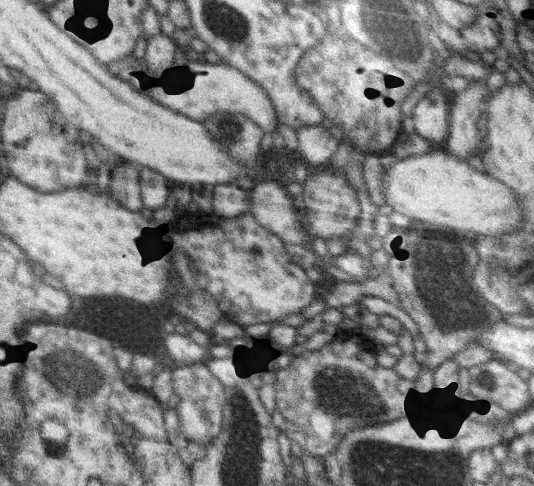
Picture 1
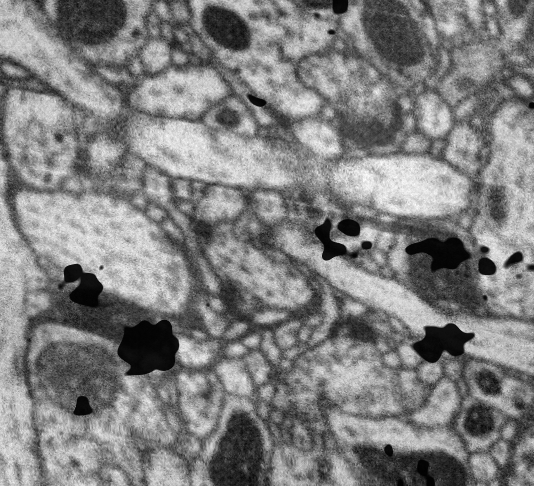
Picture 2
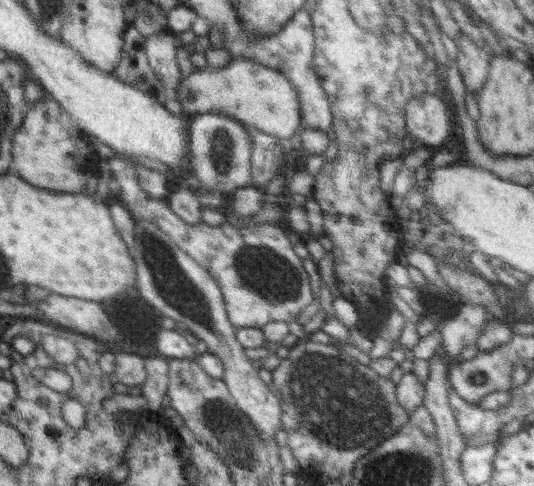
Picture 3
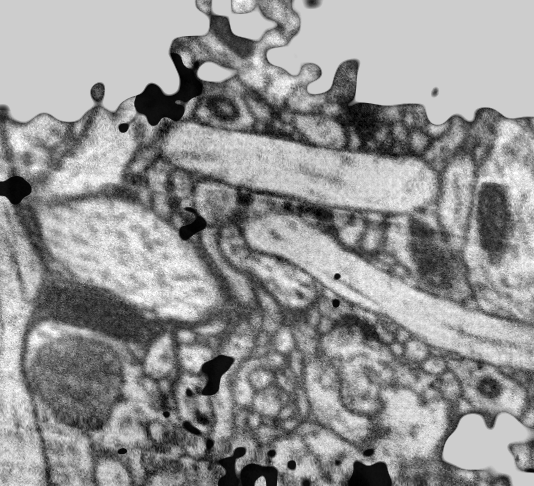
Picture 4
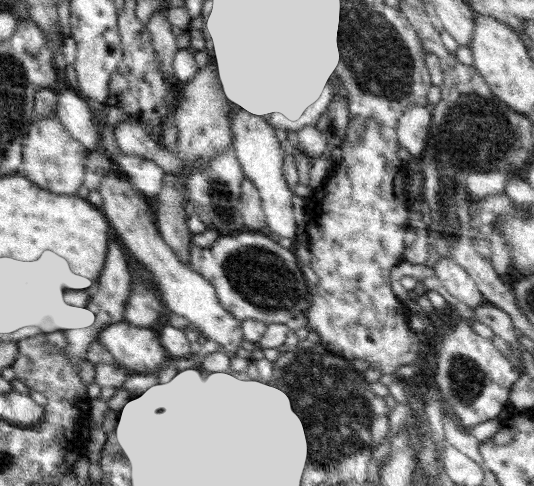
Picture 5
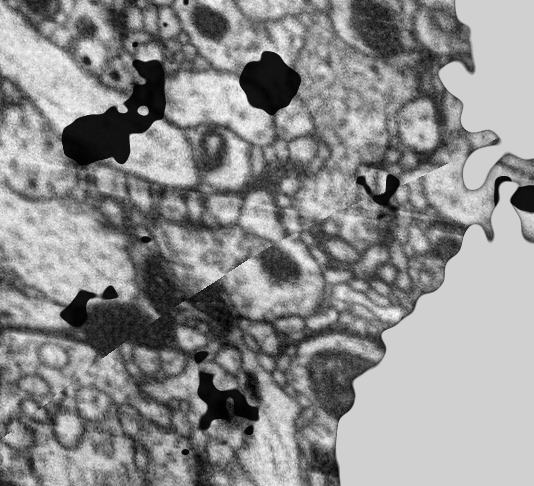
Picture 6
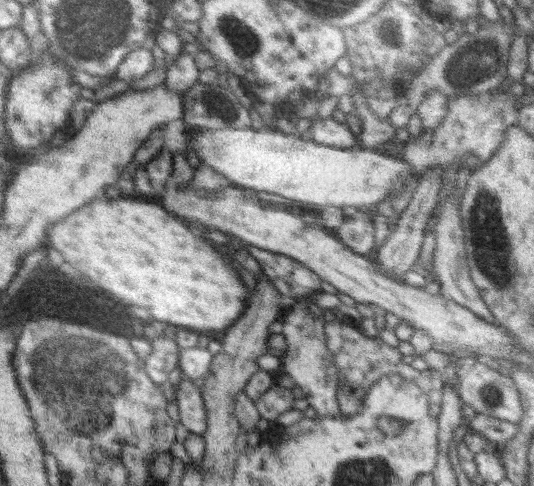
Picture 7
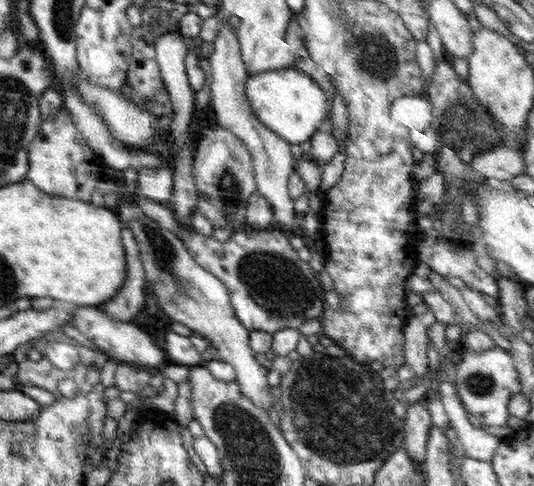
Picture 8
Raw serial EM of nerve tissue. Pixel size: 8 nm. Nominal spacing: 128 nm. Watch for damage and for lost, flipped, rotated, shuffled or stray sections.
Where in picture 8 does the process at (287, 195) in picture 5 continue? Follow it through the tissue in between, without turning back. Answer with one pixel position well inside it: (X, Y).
(273, 163)

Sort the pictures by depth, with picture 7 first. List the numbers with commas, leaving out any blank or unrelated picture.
7, 4, 2, 1, 6, 3, 8, 5

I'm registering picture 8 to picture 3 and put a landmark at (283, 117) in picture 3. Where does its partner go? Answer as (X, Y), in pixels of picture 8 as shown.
(292, 124)

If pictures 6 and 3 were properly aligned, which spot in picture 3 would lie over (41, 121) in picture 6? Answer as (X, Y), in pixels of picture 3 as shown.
(53, 114)

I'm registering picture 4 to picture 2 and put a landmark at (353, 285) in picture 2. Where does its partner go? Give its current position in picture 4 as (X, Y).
(353, 285)

